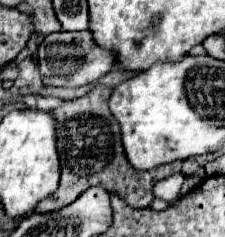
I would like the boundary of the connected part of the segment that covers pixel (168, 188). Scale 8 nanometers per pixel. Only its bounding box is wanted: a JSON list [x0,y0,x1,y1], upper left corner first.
[153,173,185,201]

